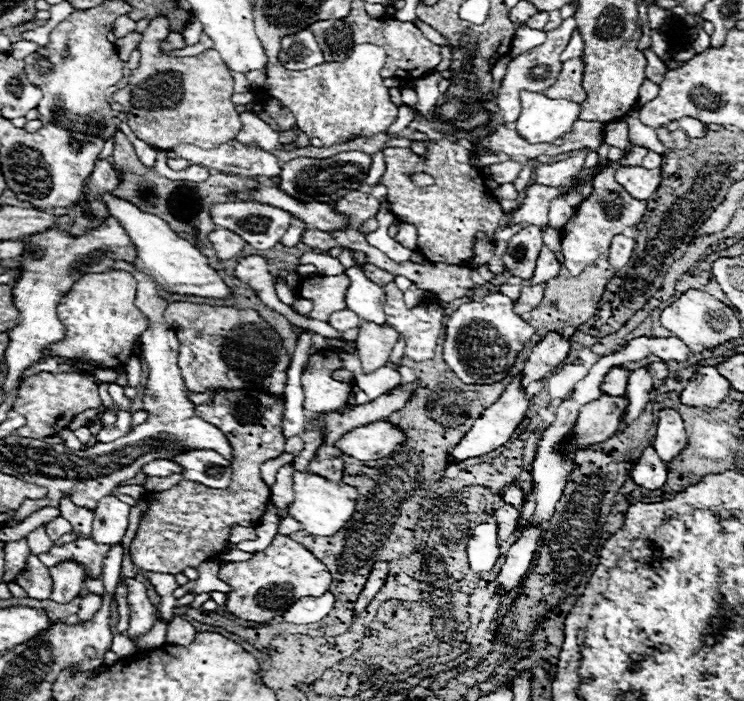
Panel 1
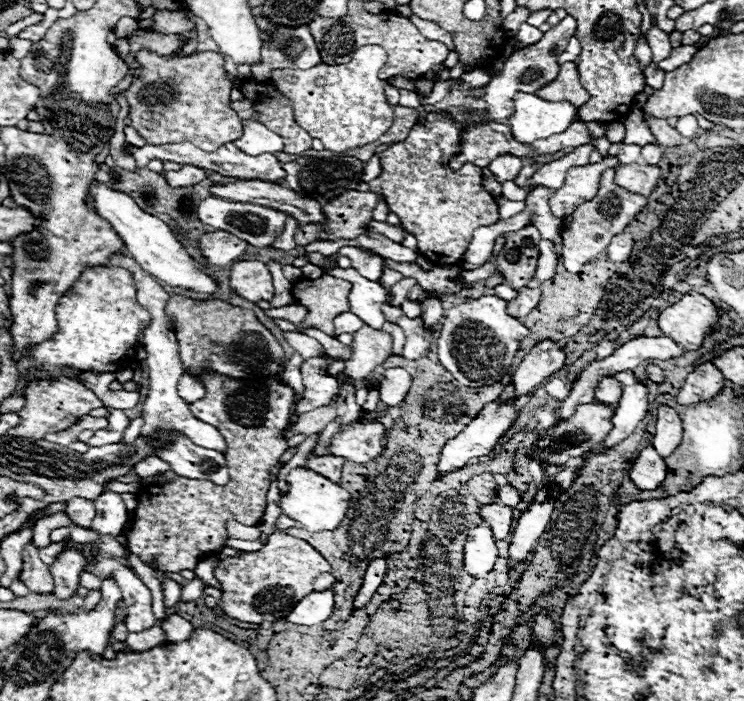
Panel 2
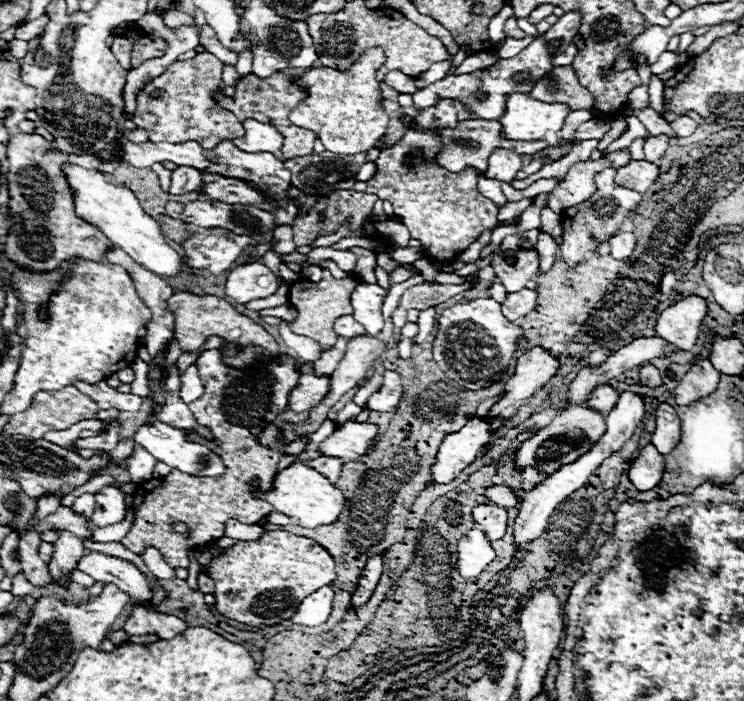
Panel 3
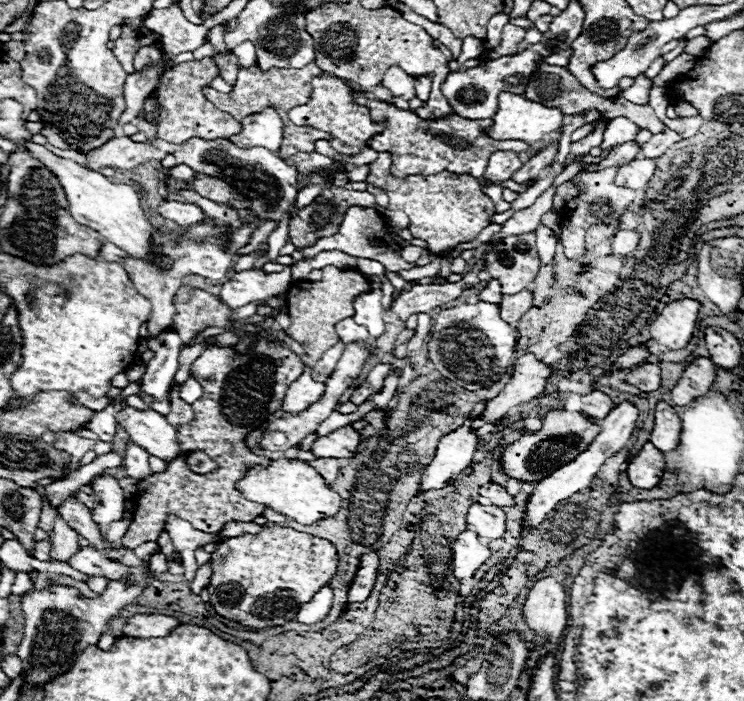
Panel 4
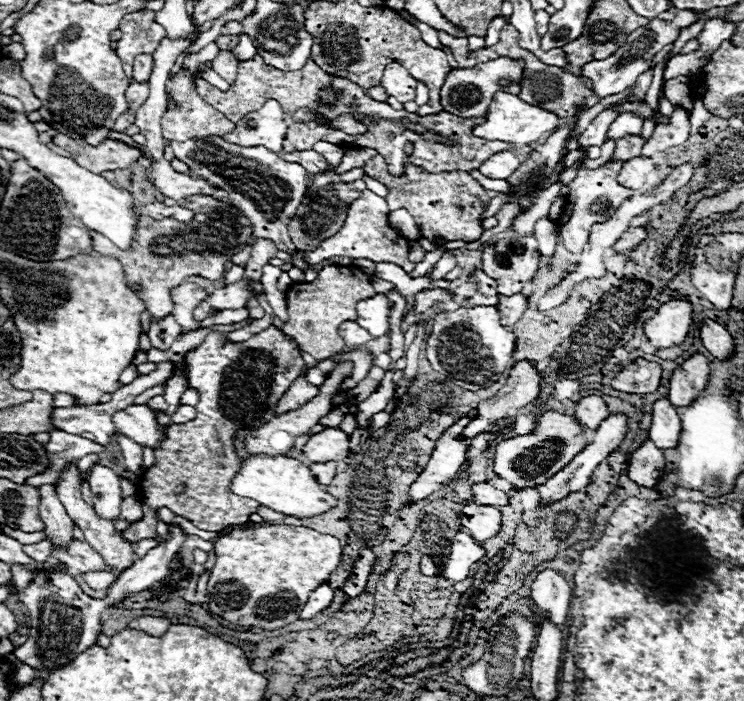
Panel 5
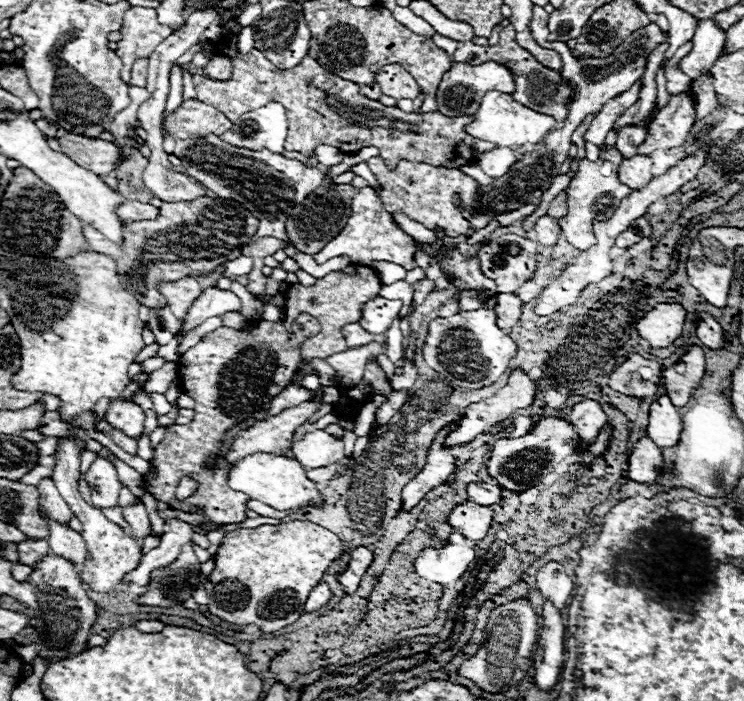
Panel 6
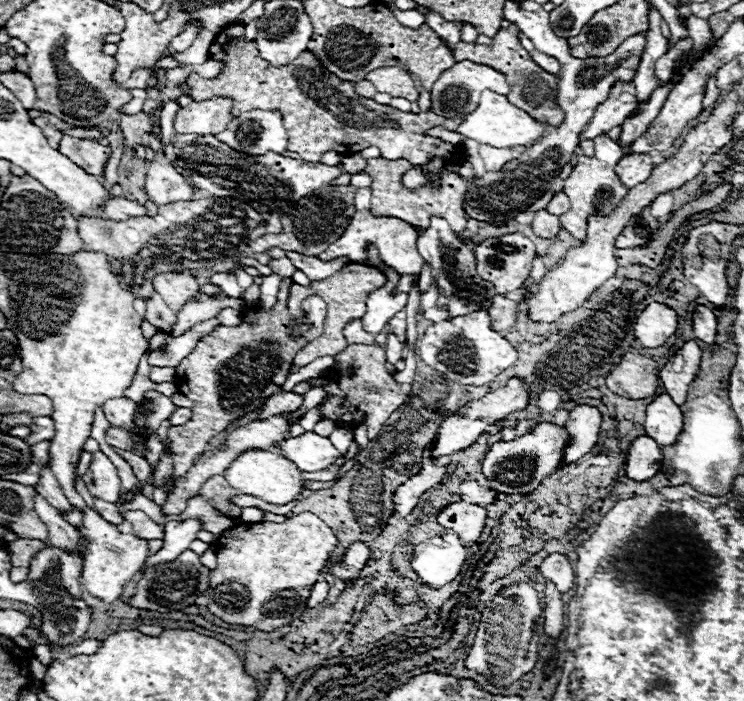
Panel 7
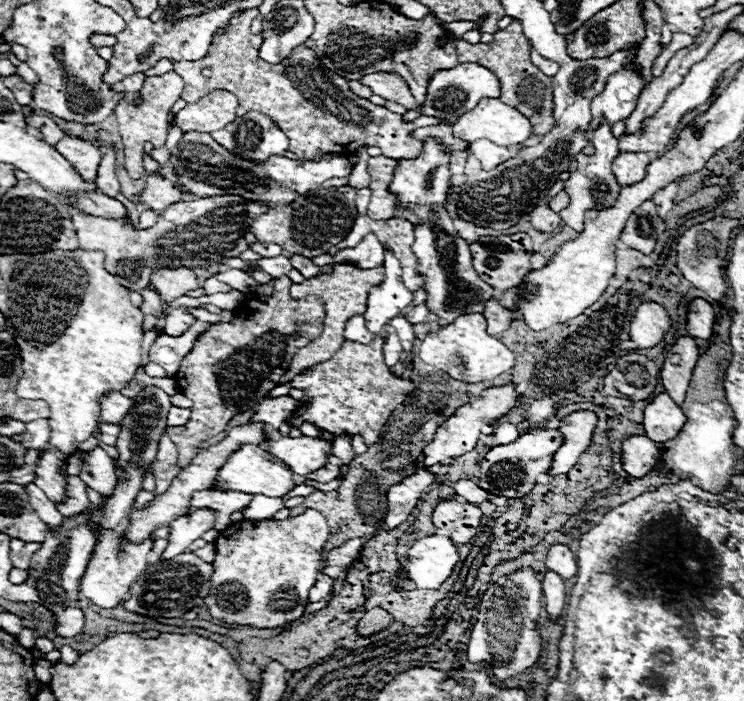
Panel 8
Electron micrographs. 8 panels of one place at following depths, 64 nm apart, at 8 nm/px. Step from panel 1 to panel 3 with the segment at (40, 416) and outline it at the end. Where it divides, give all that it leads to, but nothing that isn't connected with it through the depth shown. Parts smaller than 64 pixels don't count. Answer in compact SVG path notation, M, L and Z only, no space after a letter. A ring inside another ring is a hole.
M64 386L62 390L40 390L34 394L32 404L24 410L12 416L8 428L4 428L4 432L8 434L22 434L28 438L42 438L48 430L66 430L72 424L84 420L84 418L94 418L98 412L98 404L82 394L76 386Z

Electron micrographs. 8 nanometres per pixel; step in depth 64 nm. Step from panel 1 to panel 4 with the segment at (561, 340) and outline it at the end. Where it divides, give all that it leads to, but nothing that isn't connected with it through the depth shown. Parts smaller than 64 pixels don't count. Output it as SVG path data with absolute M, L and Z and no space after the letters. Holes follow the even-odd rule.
M534 354L520 356L514 364L512 378L504 386L504 390L488 402L484 414L472 422L472 428L480 428L488 422L494 422L502 418L510 408L530 402L532 398L542 394L550 374L552 374L552 368L540 362Z

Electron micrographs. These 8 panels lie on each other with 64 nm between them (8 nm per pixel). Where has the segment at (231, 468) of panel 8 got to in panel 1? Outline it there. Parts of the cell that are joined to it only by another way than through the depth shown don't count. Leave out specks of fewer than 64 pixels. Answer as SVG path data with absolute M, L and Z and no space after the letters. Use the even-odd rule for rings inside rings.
M294 472L294 492L296 498L290 506L290 516L298 520L314 536L334 536L338 530L346 526L348 520L352 520L352 514L356 512L358 490L348 484L330 482L318 474Z

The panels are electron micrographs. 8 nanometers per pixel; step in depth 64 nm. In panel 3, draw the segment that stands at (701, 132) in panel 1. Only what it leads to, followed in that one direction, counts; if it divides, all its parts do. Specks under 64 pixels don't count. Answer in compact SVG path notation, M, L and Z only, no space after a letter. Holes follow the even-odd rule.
M678 116L674 122L670 122L672 130L678 134L678 138L686 138L686 136L692 136L694 130L698 128L698 124L688 116Z

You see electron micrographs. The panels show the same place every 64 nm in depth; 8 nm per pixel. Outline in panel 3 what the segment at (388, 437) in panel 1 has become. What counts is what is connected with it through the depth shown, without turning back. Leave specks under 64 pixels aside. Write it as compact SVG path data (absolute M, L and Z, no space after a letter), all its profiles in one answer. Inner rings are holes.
M348 422L344 428L330 434L322 444L320 450L324 456L334 456L342 460L360 460L372 448L374 438L378 436L376 424L360 424Z

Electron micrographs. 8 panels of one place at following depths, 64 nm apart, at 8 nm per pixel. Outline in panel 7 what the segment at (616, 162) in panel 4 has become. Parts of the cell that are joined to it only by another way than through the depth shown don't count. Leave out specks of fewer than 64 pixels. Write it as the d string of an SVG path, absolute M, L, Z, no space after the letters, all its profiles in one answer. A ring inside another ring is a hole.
M658 84L658 88L654 90L650 102L646 102L636 116L628 118L628 120L622 124L622 134L620 134L618 144L620 144L620 148L624 150L624 154L632 154L632 150L630 150L632 140L640 138L640 136L648 130L648 126L652 124L652 120L658 116L660 108L662 108L662 104L664 104L664 100L666 100L666 96L668 96L668 90L672 90L668 84L664 84L664 86Z

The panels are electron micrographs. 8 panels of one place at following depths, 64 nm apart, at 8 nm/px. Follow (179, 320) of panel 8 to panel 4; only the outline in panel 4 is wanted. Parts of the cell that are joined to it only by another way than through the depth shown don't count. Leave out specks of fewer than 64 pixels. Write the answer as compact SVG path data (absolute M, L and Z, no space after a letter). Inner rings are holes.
M285 266L280 274L266 274L264 270L242 270L234 272L232 278L222 286L220 300L230 308L240 308L254 300L266 300L282 294L292 284L291 266Z

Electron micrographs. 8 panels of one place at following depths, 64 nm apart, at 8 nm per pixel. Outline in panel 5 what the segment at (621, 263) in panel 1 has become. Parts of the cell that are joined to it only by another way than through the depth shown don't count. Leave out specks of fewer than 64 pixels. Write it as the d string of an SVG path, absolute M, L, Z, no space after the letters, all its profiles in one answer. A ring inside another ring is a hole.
M628 228L626 232L622 232L622 236L616 240L614 250L616 252L626 252L632 250L636 244L640 244L646 238L646 230L644 228Z

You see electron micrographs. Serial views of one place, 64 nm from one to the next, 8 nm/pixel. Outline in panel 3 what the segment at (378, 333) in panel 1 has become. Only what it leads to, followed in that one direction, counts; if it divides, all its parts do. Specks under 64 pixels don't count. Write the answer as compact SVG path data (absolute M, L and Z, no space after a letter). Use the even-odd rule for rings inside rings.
M368 332L362 336L356 336L348 342L346 354L342 362L338 364L336 372L332 374L332 392L328 392L328 400L324 404L318 404L310 414L310 424L304 424L296 430L286 430L284 438L286 442L292 442L294 436L300 434L312 434L326 418L326 412L340 400L342 394L346 394L350 388L358 386L360 380L364 380L372 368L372 364L382 358L386 352L386 342L378 336L370 336Z

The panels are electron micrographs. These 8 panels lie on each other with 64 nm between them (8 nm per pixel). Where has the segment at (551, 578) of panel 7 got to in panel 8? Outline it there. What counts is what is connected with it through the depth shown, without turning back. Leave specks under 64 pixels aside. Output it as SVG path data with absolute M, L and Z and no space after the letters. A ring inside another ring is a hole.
M556 544L556 546L550 548L544 564L546 564L546 570L556 572L564 582L574 578L576 570L578 570L572 550L568 546L562 546L562 544Z

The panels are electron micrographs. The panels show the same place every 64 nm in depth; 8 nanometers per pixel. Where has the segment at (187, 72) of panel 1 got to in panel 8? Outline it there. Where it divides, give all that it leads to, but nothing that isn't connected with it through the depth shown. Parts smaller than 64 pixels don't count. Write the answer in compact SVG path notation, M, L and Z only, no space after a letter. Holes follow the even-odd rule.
M215 90L196 104L180 110L176 114L176 126L182 132L212 134L236 120L236 108L238 100L234 94L226 90Z

